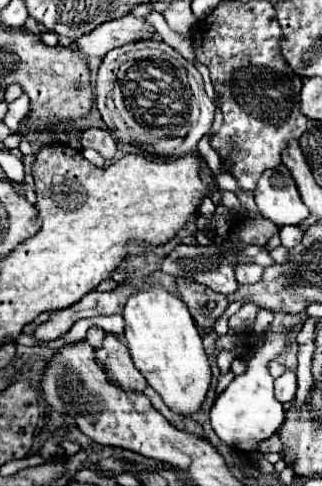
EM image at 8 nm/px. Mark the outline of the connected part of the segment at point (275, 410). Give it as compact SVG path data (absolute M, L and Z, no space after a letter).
M268 332L264 336L264 346L256 350L256 356L248 362L250 368L242 376L236 376L230 382L230 386L216 398L210 410L212 430L218 434L222 442L232 446L234 450L254 452L262 440L276 434L284 424L286 412L284 406L274 398L274 388L272 388L274 380L268 374L268 362L285 353L287 336L286 332Z

